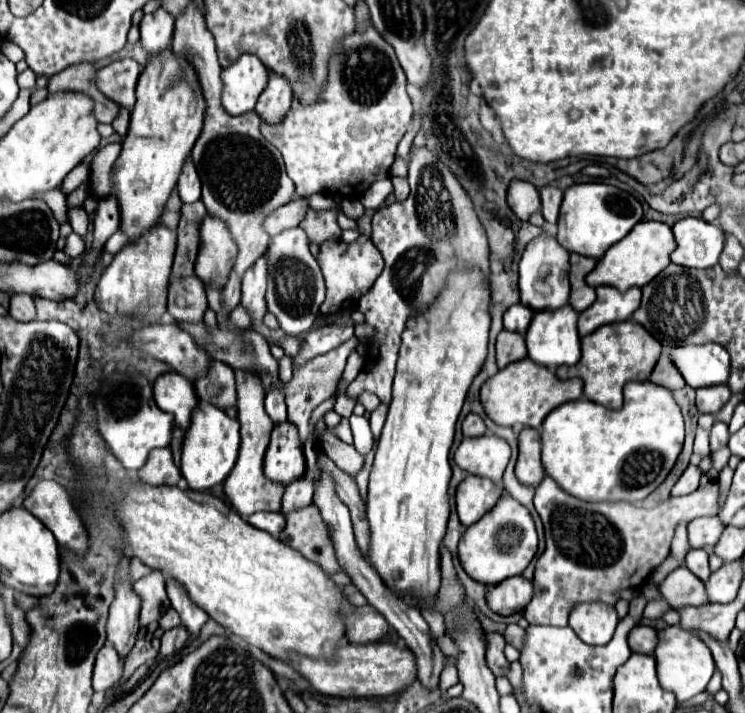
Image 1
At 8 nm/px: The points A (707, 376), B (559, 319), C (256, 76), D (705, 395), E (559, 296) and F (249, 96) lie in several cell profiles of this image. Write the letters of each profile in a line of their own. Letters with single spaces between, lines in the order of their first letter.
A
B
C F
D
E

